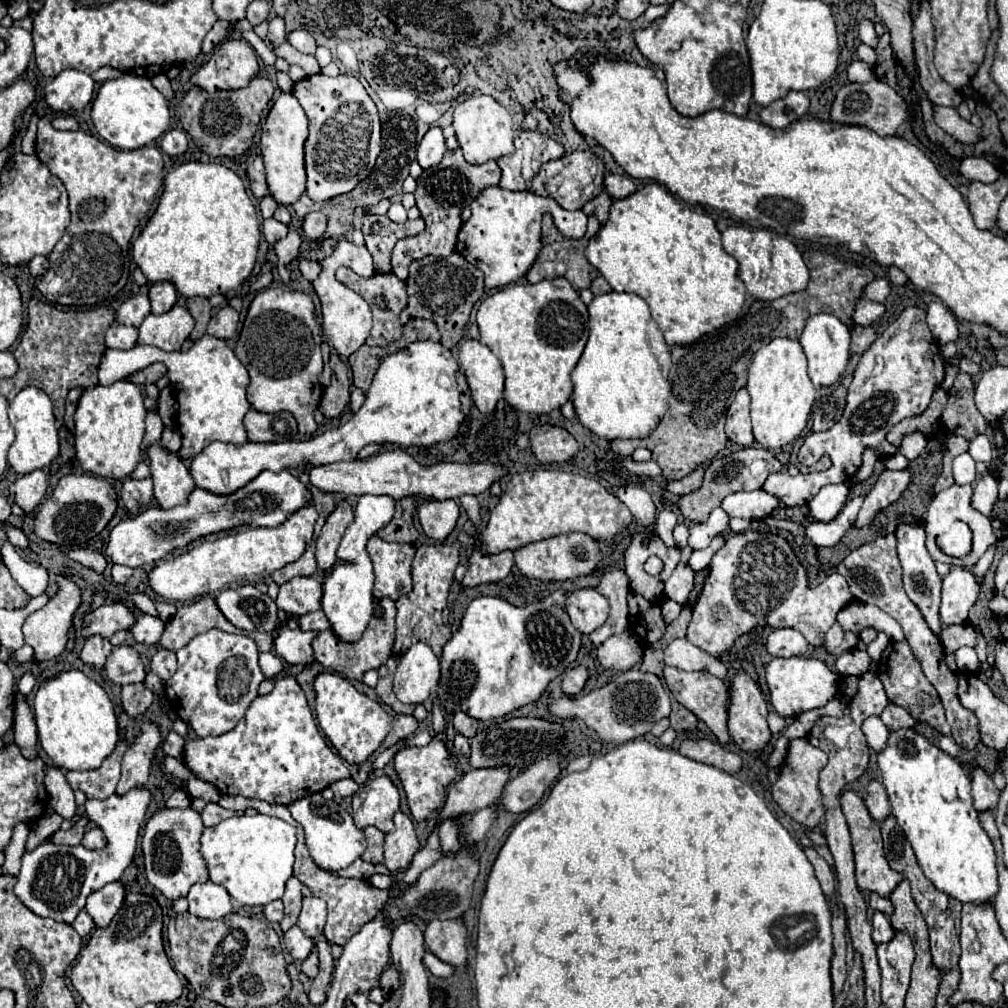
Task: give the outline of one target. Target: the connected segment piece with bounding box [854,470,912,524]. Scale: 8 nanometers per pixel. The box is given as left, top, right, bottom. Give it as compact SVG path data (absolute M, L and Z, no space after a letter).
M884 470L874 488L864 496L864 504L858 512L858 518L854 524L864 524L864 522L872 522L874 516L890 506L892 502L896 502L902 492L906 490L906 486L912 482L912 472L910 470Z

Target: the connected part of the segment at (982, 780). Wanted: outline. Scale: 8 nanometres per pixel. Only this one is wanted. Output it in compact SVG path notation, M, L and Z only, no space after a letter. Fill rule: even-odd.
M970 766L968 774L970 774L970 782L972 782L972 798L974 798L976 810L978 812L994 810L998 804L1000 790L994 786L992 776L988 776L986 770L982 770L980 766Z

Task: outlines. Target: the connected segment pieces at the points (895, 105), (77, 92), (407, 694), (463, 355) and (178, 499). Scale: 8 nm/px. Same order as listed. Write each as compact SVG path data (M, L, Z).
M880 80L842 86L836 92L836 98L834 98L834 104L832 104L832 110L830 110L830 122L866 126L882 138L894 136L898 126L906 120L906 116L908 116L908 112L906 112L906 102L902 100L902 96Z
M66 68L46 84L46 104L60 112L82 110L94 96L94 80L90 74Z
M418 642L402 658L394 674L394 694L404 704L424 702L440 678L440 662L430 646Z
M466 340L458 352L472 400L480 412L492 412L504 392L504 368L496 354L478 340Z
M158 444L150 446L148 458L158 506L168 510L178 504L188 504L188 496L196 484L184 462L176 454L166 454Z

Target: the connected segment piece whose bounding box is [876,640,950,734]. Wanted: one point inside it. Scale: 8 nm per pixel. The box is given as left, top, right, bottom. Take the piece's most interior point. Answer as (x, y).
(903, 679)

